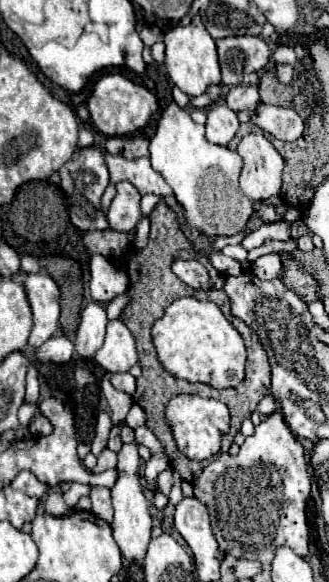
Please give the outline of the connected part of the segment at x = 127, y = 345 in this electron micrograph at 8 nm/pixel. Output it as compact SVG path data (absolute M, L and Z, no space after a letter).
M121 319L107 323L105 343L95 353L93 360L103 369L117 373L117 371L129 371L133 365L137 365L137 345L127 329L127 325Z

